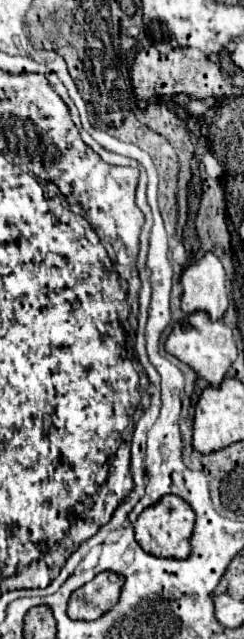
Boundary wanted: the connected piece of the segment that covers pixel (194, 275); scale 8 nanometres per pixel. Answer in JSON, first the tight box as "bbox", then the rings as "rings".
{"bbox":[182,253,228,321],"rings":[[[206,253],[182,273],[182,311],[206,311],[212,321],[220,321],[228,309],[224,267],[214,253]]]}

